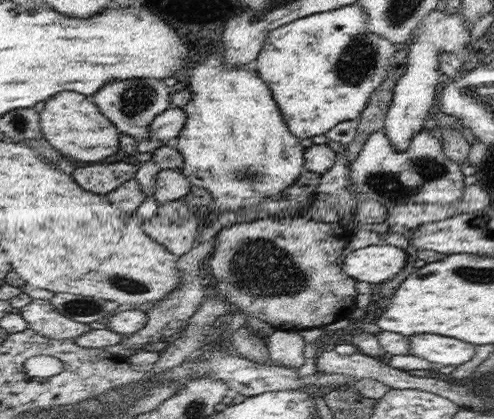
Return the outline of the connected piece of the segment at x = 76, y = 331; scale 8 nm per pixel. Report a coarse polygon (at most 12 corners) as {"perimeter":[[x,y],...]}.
{"perimeter":[[33,299],[16,312],[50,339],[76,340],[92,326]]}

